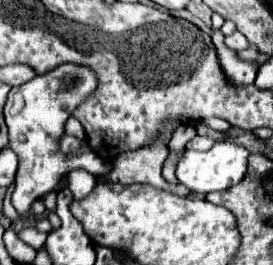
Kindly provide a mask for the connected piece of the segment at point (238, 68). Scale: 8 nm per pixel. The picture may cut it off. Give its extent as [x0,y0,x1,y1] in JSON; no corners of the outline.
[212,27,256,86]

